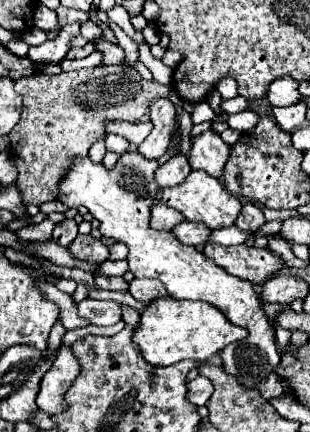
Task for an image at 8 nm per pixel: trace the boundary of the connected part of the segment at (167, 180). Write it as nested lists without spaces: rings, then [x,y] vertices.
[[[177,154],[173,158],[169,158],[163,166],[157,168],[155,172],[155,182],[159,188],[167,188],[167,186],[177,186],[181,184],[187,176],[189,176],[191,168],[189,168],[189,162],[185,156]]]

